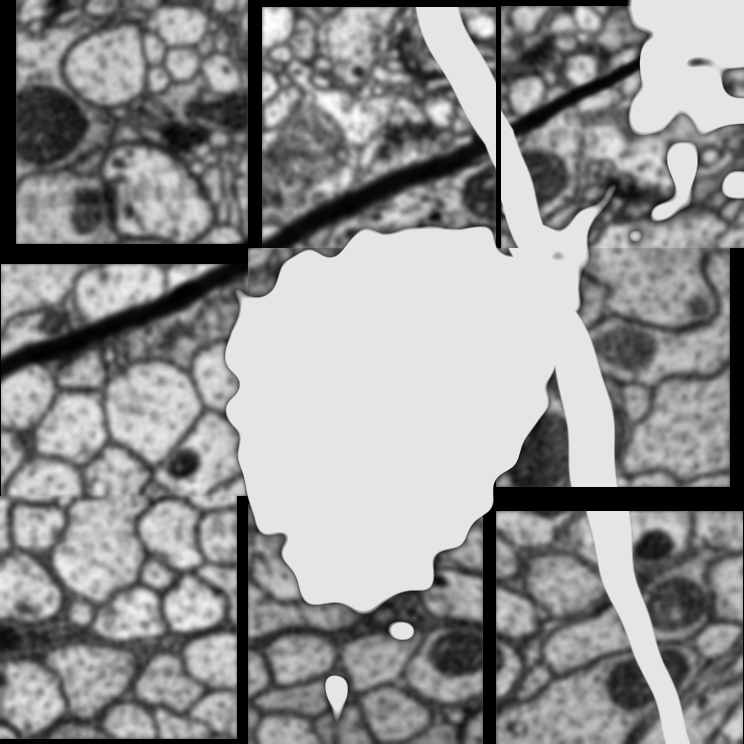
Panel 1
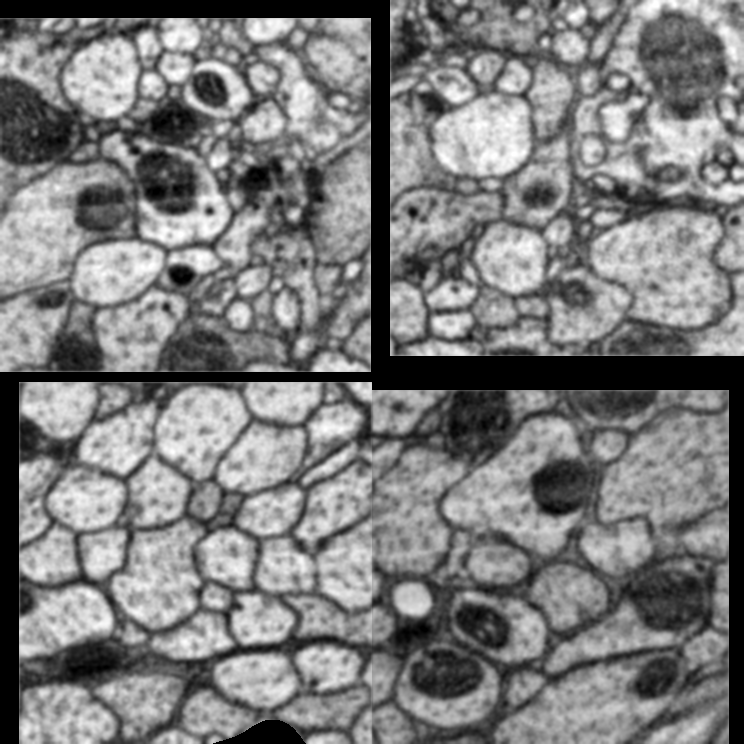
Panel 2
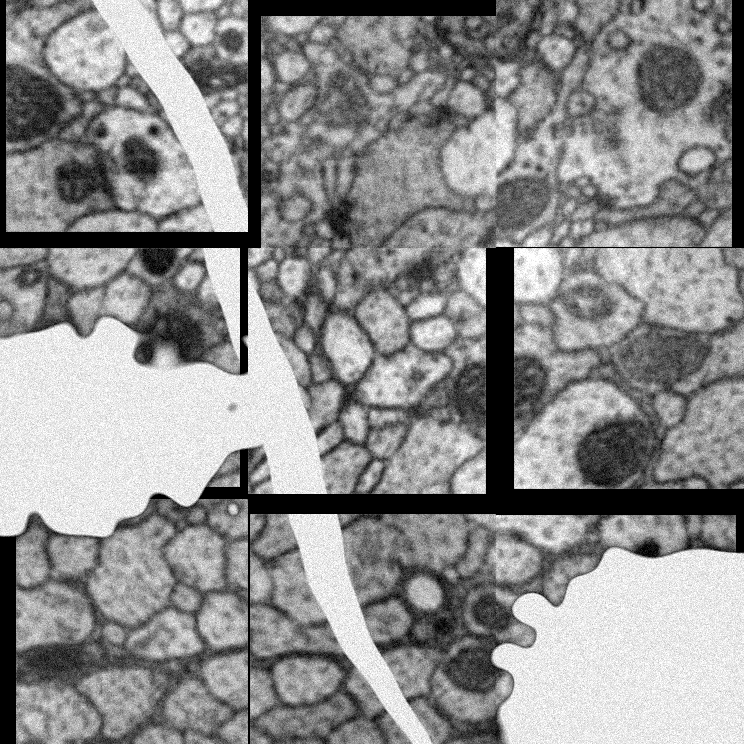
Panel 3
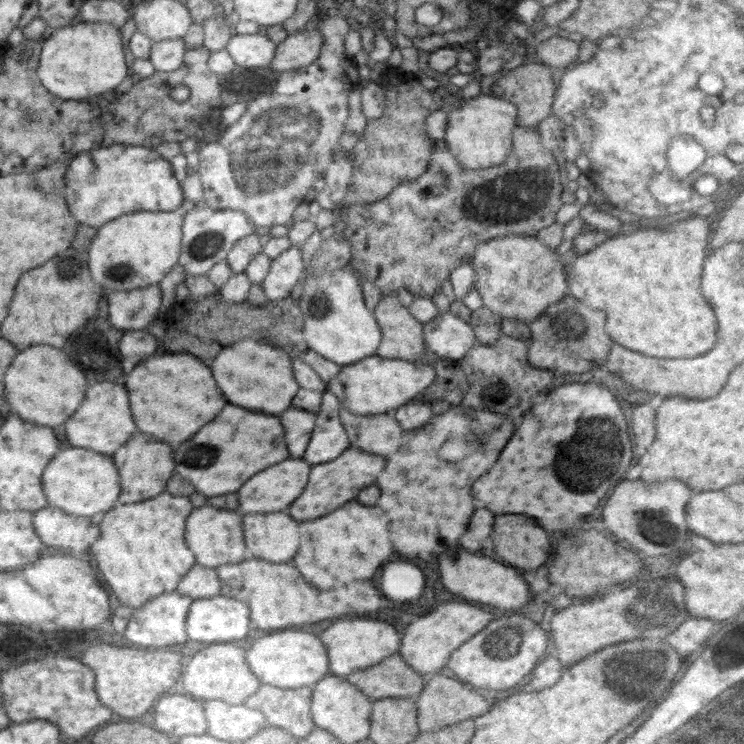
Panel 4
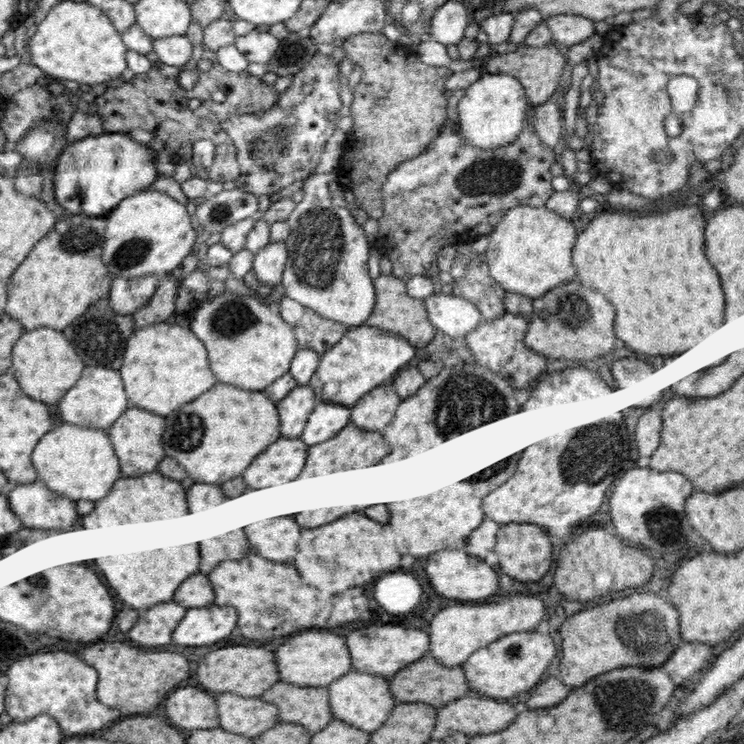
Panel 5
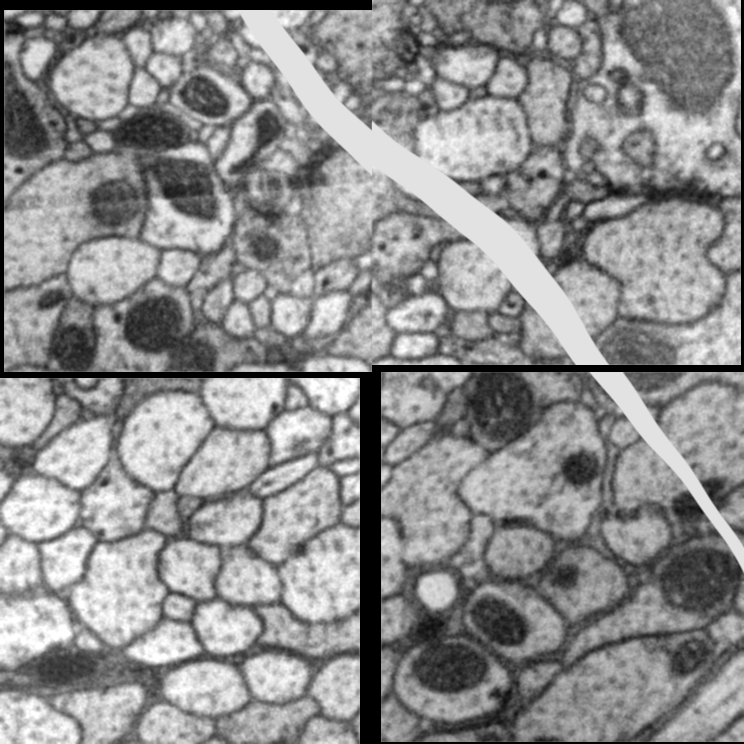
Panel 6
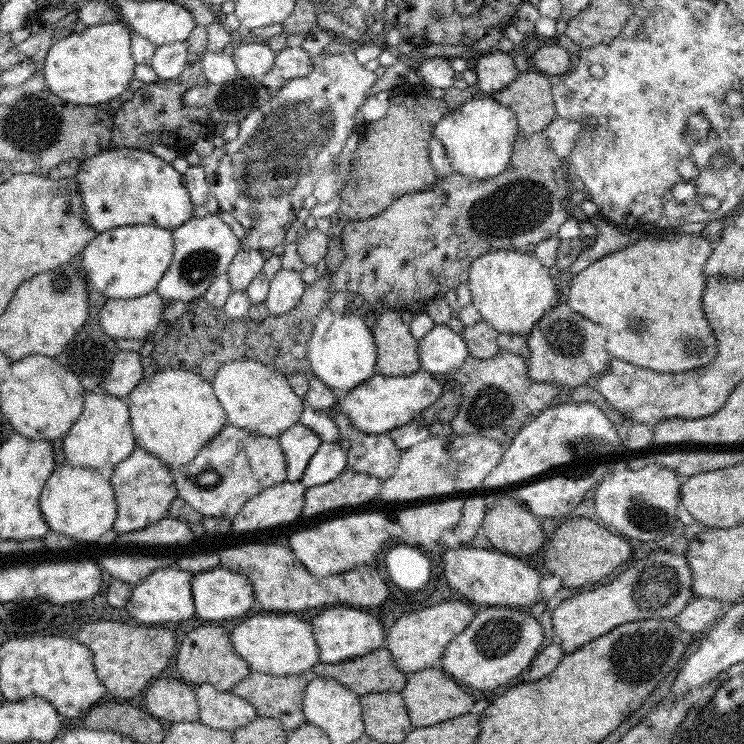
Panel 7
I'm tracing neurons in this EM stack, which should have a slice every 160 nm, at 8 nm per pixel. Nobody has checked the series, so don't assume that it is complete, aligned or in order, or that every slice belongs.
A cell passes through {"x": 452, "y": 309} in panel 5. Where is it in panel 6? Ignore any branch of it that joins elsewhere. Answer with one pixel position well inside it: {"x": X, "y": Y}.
{"x": 408, "y": 345}

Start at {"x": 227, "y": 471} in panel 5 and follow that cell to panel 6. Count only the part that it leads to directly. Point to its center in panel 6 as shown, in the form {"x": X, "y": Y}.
{"x": 230, "y": 460}

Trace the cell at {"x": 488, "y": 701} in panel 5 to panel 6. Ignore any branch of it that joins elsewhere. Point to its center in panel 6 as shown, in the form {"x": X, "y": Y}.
{"x": 398, "y": 727}

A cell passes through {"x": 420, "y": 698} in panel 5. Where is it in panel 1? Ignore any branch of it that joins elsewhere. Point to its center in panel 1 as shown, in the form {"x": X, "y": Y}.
{"x": 314, "y": 699}

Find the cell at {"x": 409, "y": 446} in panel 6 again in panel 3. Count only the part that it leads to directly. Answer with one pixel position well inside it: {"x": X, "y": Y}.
{"x": 380, "y": 444}

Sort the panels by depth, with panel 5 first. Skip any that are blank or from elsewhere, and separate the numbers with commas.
5, 4, 7, 1, 3, 2, 6

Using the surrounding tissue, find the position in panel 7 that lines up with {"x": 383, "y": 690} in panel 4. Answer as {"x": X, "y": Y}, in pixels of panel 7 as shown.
{"x": 382, "y": 681}

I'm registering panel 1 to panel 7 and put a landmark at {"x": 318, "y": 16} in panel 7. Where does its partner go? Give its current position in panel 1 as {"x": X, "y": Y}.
{"x": 319, "y": 39}

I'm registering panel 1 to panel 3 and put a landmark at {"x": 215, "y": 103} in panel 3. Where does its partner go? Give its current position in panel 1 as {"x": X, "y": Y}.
{"x": 202, "y": 143}

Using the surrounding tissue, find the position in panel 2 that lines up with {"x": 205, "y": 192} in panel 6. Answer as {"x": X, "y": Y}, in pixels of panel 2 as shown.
{"x": 210, "y": 193}

